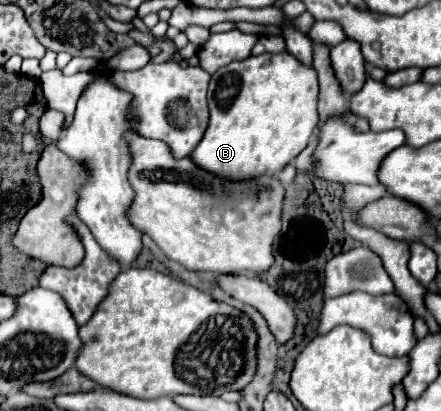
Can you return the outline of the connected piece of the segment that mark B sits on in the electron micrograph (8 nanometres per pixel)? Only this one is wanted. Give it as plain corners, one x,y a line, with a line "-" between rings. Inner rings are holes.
290,52
280,54
260,54
248,56
246,60
232,62
222,66
212,74
208,86
208,106
210,106
210,124
198,148
192,152
192,160
218,176
224,178
252,178
252,176
274,176
290,164
310,142
314,128
318,124
318,76
312,66
306,66

